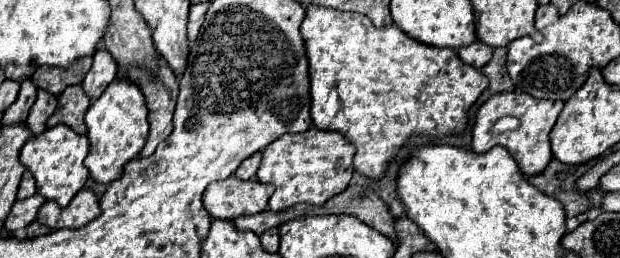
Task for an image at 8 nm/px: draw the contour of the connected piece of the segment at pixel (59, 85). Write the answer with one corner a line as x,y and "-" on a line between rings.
89,58
79,60
77,64
69,68
55,68
55,66
43,66
33,74
33,80
37,88
43,88
55,96
59,96
67,86
81,84
85,72
89,70

